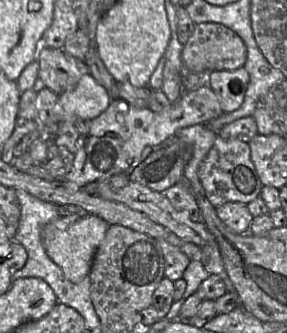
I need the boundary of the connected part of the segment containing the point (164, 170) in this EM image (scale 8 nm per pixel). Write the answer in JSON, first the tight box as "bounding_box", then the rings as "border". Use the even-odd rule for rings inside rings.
{"bounding_box":[129,137,192,192],"border":[[[171,137],[152,148],[152,152],[129,172],[129,178],[154,191],[164,192],[185,181],[185,168],[192,157],[192,147],[178,137]]]}

